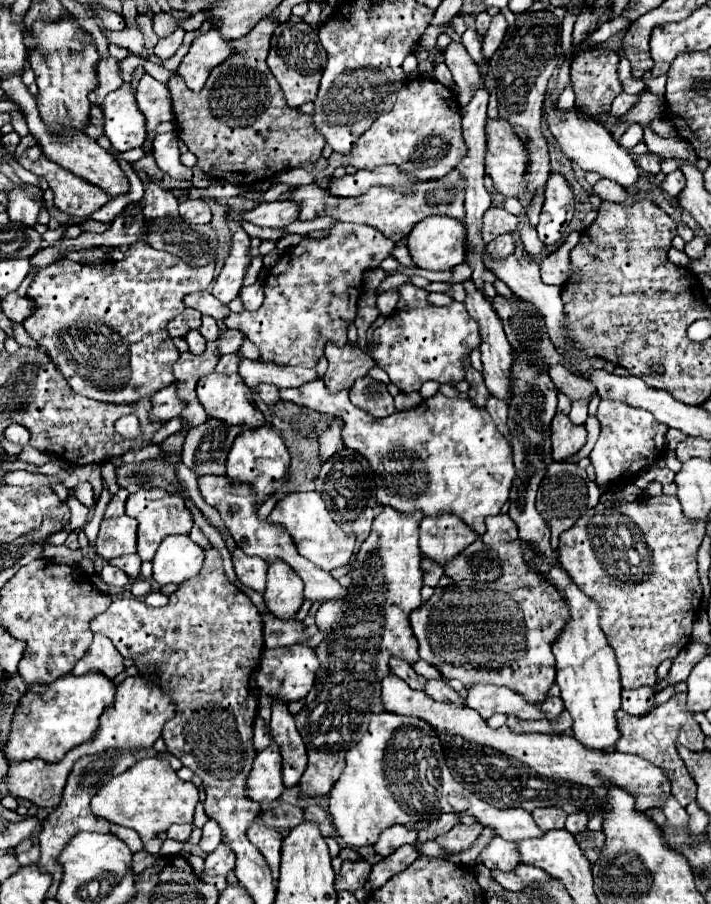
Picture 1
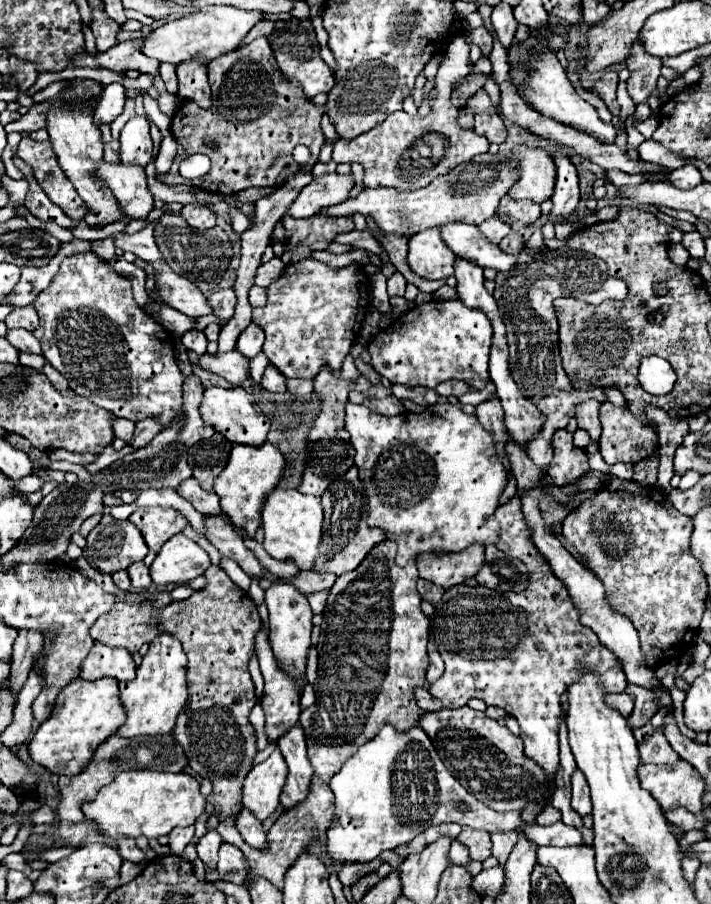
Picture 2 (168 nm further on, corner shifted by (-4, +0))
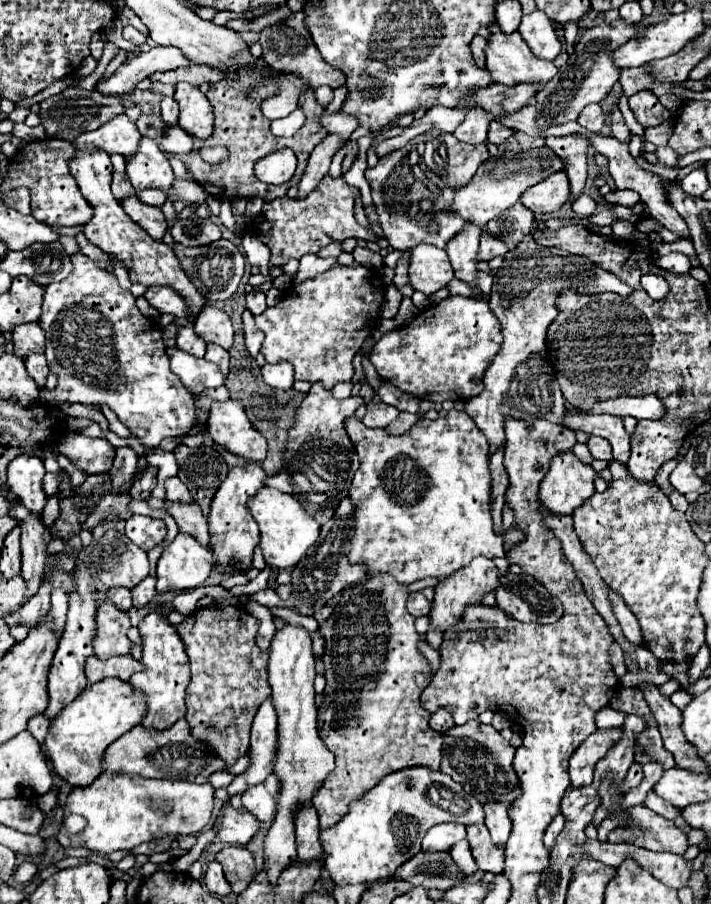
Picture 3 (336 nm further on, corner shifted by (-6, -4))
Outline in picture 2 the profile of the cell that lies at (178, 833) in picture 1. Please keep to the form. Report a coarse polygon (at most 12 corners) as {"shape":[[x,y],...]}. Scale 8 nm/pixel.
{"shape":[[193,826],[175,828],[169,834],[173,854],[183,854],[191,844]]}

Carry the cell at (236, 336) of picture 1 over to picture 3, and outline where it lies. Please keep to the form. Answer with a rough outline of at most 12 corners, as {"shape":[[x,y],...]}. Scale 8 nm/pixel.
{"shape":[[243,312],[245,348],[251,358],[261,350],[263,334],[253,322],[253,314]]}

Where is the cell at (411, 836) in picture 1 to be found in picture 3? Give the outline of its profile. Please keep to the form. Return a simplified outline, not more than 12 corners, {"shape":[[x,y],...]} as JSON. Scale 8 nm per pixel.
{"shape":[[461,824],[433,826],[421,852],[447,852],[465,838]]}

